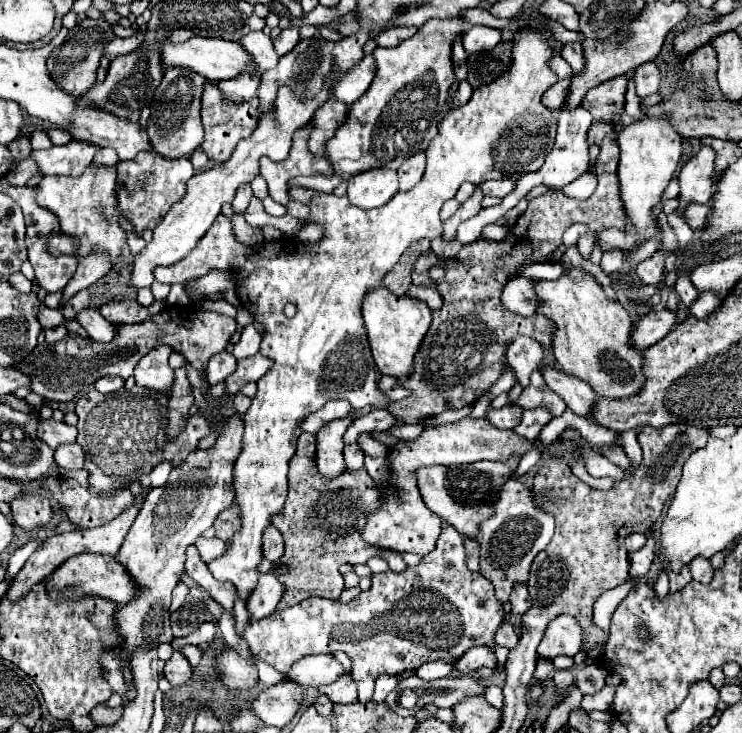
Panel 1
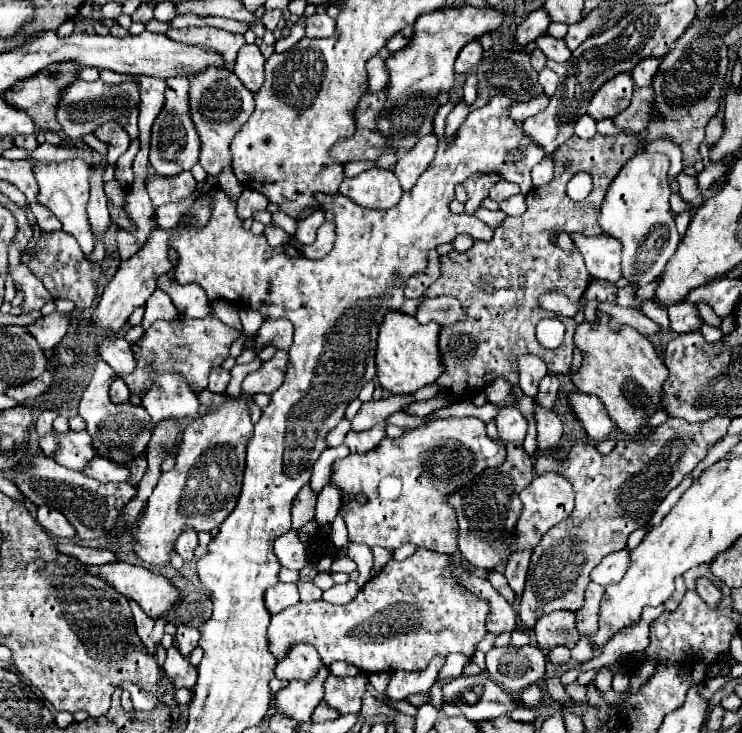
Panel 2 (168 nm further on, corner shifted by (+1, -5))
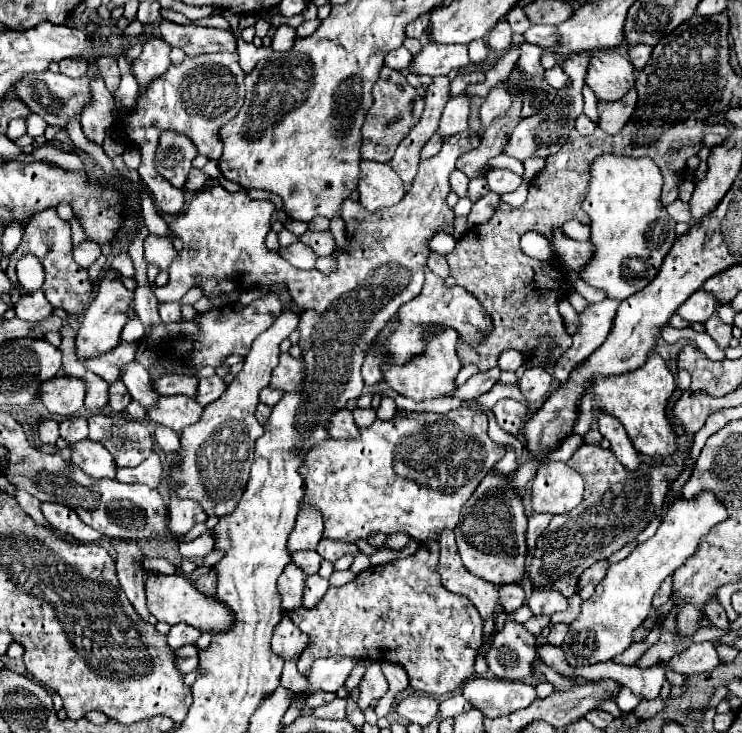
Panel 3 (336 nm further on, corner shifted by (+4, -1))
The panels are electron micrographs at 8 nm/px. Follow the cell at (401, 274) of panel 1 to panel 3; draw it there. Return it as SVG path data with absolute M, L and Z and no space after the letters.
M431 253L429 255L429 269L433 269L433 273L437 273L439 277L449 277L449 265L447 265L447 261L445 261L445 257L443 255L439 255L439 253Z

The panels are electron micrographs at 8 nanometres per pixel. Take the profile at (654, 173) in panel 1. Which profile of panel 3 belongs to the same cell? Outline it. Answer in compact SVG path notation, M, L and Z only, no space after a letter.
M605 153L591 163L591 181L583 211L591 219L589 241L593 243L593 257L581 267L579 277L587 285L605 291L607 299L625 301L647 287L677 239L675 221L661 203L661 187L661 171L651 159Z

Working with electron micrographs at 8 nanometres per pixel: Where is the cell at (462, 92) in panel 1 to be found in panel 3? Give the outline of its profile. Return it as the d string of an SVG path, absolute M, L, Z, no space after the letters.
M433 135L433 137L429 139L429 143L421 149L421 159L429 159L429 157L433 157L433 155L441 149L441 141L443 141L443 137Z

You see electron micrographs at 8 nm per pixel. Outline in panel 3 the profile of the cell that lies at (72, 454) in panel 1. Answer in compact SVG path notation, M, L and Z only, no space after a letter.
M151 453L151 457L137 467L119 467L117 479L123 483L145 483L145 485L157 489L165 479L163 463L157 453Z

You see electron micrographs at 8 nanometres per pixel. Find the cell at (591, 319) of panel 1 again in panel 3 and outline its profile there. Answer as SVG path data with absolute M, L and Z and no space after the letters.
M651 353L641 369L617 377L601 377L591 387L597 407L623 423L629 437L633 437L635 449L639 453L649 455L657 461L671 457L677 451L677 431L673 429L671 419L667 415L669 399L675 389L677 389L675 377L671 375L665 361L657 353Z

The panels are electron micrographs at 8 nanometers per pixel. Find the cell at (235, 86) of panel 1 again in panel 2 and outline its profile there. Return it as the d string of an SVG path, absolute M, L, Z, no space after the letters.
M244 45L238 53L234 73L252 93L256 93L264 83L264 61L266 59L262 57L258 45Z

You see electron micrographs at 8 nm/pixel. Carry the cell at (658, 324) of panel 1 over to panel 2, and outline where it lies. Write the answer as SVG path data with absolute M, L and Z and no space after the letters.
M674 303L670 305L670 329L676 333L690 333L702 327L700 315L696 313L696 305L694 303Z

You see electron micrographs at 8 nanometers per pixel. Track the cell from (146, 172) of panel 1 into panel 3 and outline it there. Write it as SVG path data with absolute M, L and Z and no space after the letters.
M191 169L191 173L189 173L189 179L187 179L187 183L185 183L185 189L187 191L191 191L191 193L197 193L199 189L203 189L203 185L209 181L211 177L209 175L205 175L201 169Z

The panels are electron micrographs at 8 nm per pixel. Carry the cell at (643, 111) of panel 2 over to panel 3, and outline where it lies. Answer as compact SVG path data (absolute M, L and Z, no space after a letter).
M631 89L623 99L619 101L609 101L609 103L601 103L597 101L597 111L599 111L599 127L609 133L609 135L615 135L623 129L625 121L629 121L633 109L635 109L635 103L637 103L637 91Z

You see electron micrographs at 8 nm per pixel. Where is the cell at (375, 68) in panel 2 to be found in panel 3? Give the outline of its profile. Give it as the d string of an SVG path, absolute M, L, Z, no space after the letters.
M399 47L399 49L393 49L393 51L387 53L387 57L385 57L385 65L389 65L391 69L401 71L405 65L409 65L411 59L413 59L413 55L411 55L405 47Z

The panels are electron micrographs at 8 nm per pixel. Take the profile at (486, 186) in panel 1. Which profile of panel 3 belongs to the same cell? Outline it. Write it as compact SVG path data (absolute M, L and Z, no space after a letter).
M493 169L493 171L487 173L485 179L487 179L491 191L495 191L497 195L511 193L511 191L515 191L523 183L523 177L511 173L507 169Z

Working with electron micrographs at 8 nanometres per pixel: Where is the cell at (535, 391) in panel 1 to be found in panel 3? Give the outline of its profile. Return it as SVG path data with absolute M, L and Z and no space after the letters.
M603 299L601 303L589 305L585 307L585 311L579 313L579 325L577 333L573 335L573 345L557 359L553 367L553 377L557 377L563 383L569 377L569 373L607 339L617 307L617 301Z

